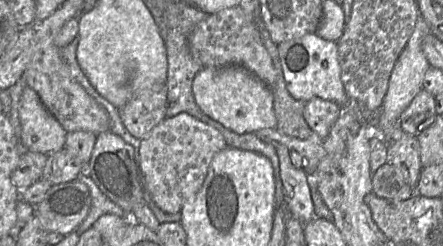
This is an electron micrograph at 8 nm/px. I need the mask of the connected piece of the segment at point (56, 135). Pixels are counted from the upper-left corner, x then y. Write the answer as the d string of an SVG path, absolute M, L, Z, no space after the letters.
M28 86L21 95L19 118L21 140L28 151L49 155L65 148L67 131Z

